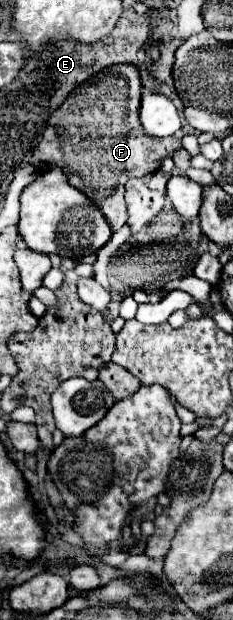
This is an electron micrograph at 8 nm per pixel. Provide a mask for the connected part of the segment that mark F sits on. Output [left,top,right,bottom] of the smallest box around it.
[30,65,182,231]

